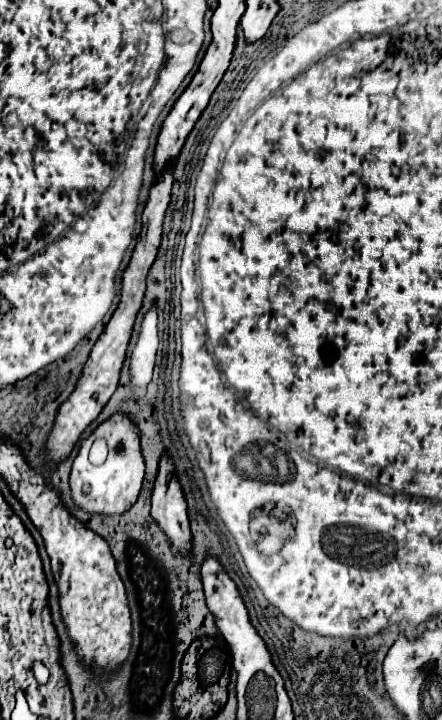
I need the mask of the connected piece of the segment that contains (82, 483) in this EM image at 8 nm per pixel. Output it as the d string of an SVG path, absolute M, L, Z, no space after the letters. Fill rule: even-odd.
M112 415L108 421L104 421L98 429L92 431L92 435L88 435L82 441L82 447L78 451L78 457L74 459L72 465L72 473L70 473L70 491L72 491L72 501L78 509L86 511L86 513L96 513L96 515L122 515L124 511L128 511L140 493L142 487L142 479L144 479L144 459L140 453L140 439L138 439L138 431L136 427L130 423L128 417L122 415ZM104 437L108 443L108 459L104 461L104 465L92 465L88 461L88 451L92 447L92 443ZM116 447L122 447L120 453L116 453Z

